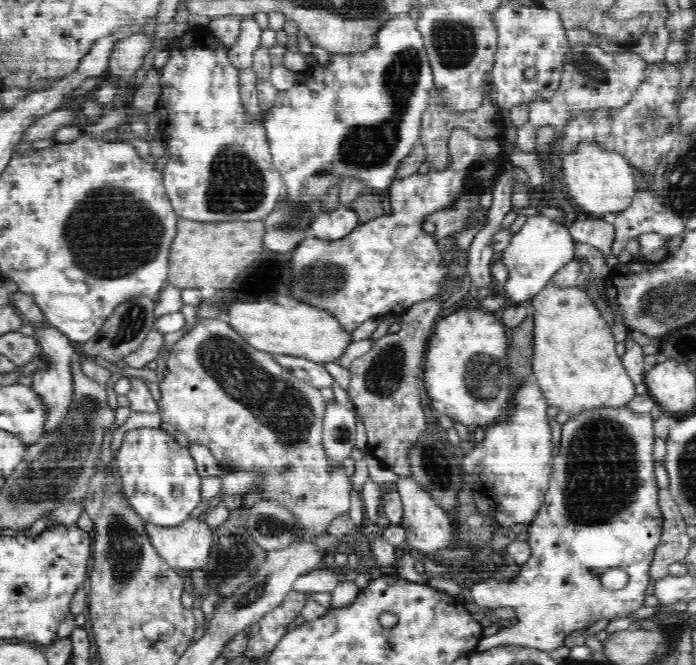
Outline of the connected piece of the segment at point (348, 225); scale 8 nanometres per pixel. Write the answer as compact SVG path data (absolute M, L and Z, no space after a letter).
M338 206L334 210L320 214L309 227L312 236L321 241L340 241L348 237L358 224L359 218L356 212L350 207Z

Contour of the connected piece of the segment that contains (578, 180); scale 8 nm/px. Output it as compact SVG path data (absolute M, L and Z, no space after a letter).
M581 144L579 149L560 157L568 194L585 210L584 216L612 218L613 213L619 213L631 205L637 191L636 176L634 168L624 159L624 155L597 144Z

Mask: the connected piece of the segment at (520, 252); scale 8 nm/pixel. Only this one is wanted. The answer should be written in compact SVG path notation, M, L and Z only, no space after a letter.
M544 215L529 216L520 231L514 234L510 245L498 258L509 270L505 284L506 294L513 304L534 298L565 264L574 261L575 241L566 224L548 219Z

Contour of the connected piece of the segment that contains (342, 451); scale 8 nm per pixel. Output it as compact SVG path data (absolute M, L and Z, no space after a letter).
M335 400L326 404L323 418L322 446L326 456L335 464L342 464L355 445L356 416Z

